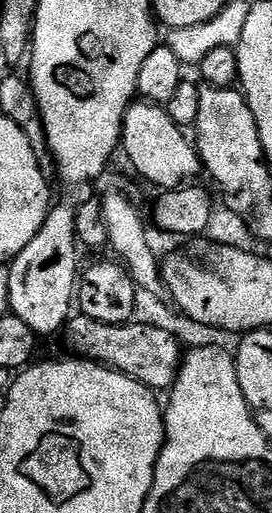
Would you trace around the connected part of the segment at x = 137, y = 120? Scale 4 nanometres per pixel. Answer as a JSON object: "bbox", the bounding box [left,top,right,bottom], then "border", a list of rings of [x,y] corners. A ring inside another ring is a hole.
{"bbox":[121,100,202,191],"border":[[[137,100],[125,111],[125,123],[121,129],[121,146],[123,154],[129,157],[129,162],[153,186],[161,186],[162,191],[172,190],[182,184],[188,183],[198,173],[202,173],[201,157],[197,154],[197,147],[192,141],[185,139],[186,131],[172,122],[166,107],[144,100]]]}

